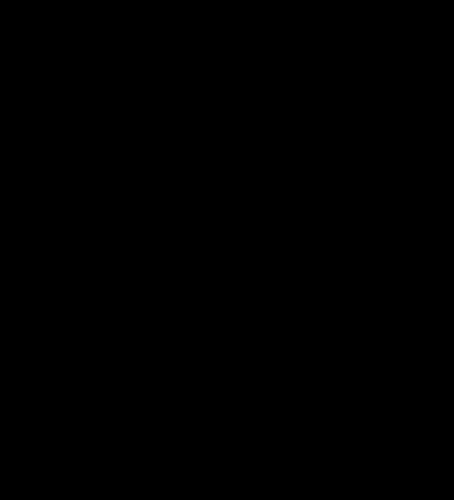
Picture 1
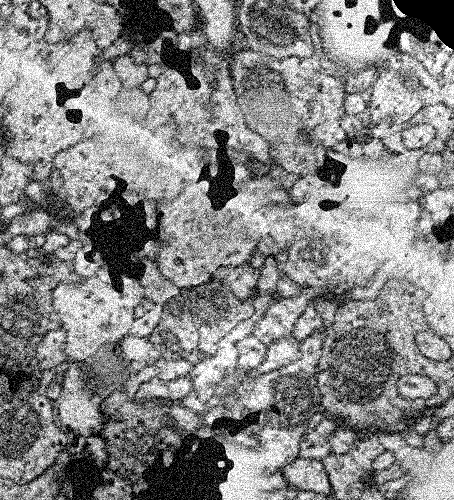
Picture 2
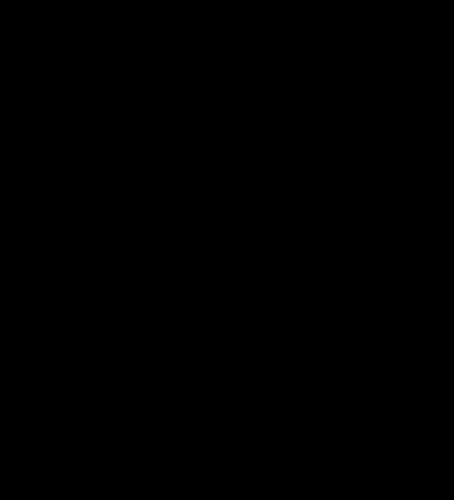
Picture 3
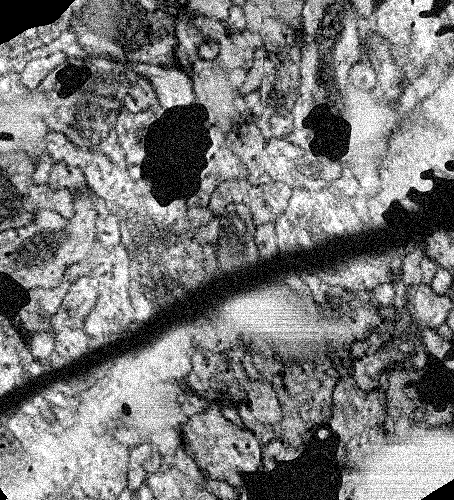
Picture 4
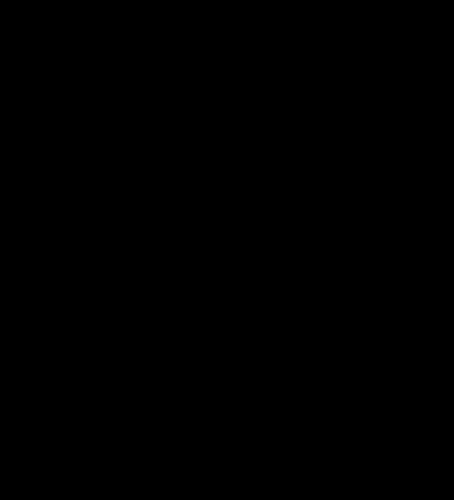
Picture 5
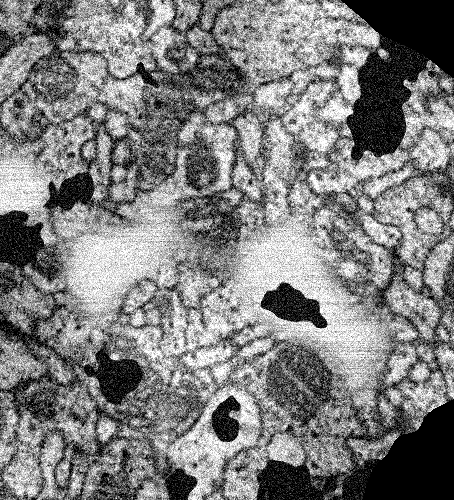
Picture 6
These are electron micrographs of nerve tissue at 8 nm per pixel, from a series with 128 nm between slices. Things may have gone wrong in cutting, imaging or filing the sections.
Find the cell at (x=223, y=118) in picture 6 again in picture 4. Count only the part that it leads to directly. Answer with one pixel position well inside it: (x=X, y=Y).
(x=361, y=75)

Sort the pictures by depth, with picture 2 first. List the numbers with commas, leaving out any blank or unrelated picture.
2, 6, 4

